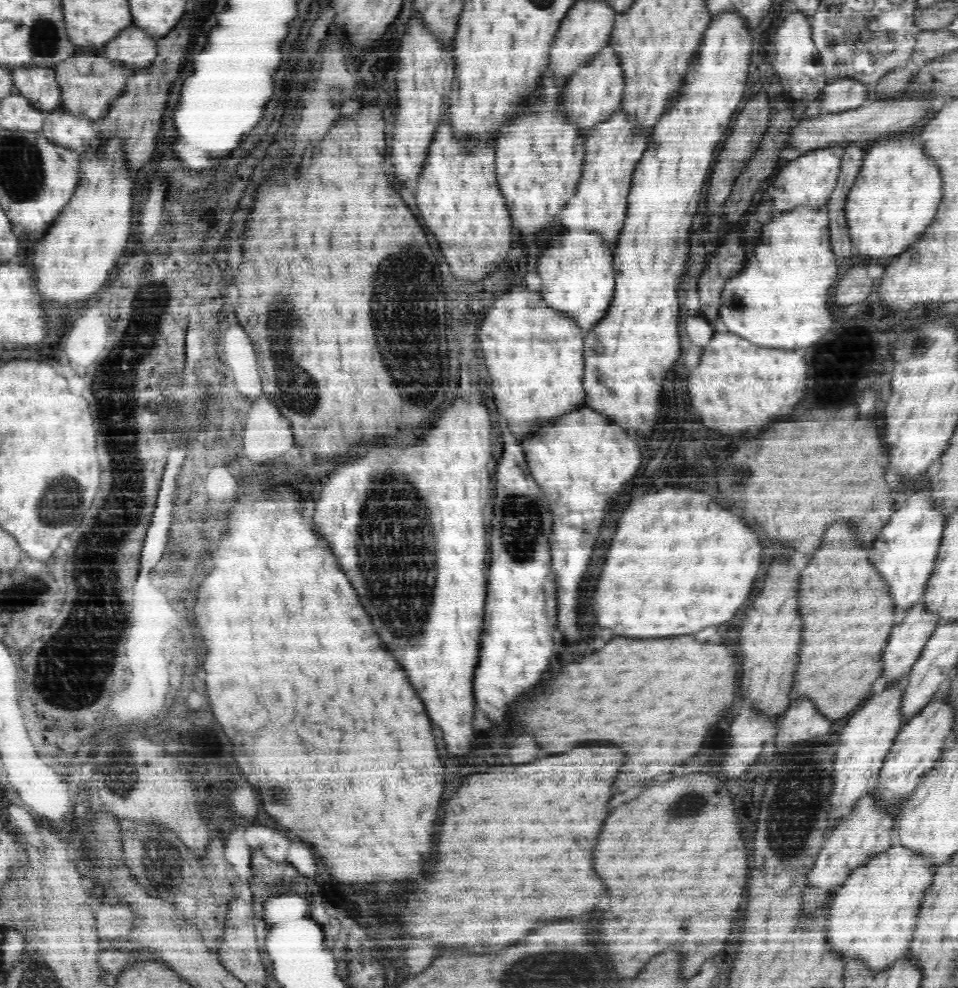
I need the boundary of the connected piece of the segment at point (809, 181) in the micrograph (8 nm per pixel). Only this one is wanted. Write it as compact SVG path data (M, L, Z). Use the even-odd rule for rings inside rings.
M837 145L836 148L832 146L832 148L826 147L808 151L795 160L788 162L778 172L774 184L767 189L767 193L773 202L771 208L773 215L796 207L818 208L826 206L830 195L836 189L843 155L843 146Z

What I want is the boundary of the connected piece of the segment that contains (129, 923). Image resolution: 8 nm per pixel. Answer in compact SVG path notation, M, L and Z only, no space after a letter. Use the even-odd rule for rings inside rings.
M110 902L110 906L100 906L96 912L96 926L98 926L98 938L104 940L112 940L118 936L126 936L128 930L132 930L134 926L134 914L128 906L122 906L118 902Z

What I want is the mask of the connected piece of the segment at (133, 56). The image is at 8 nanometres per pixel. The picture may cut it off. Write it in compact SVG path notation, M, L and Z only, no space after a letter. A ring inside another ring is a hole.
M131 26L109 40L102 56L113 62L124 64L131 71L132 68L128 64L142 70L148 66L148 62L156 58L156 50L156 40L150 38L150 35L146 35L146 32L139 30L138 27Z

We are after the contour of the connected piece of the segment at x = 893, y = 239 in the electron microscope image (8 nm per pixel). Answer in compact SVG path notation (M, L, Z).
M920 138L876 144L862 160L863 166L843 209L851 243L858 246L868 264L874 259L884 264L886 258L906 252L938 212L942 198L941 171L920 144Z

